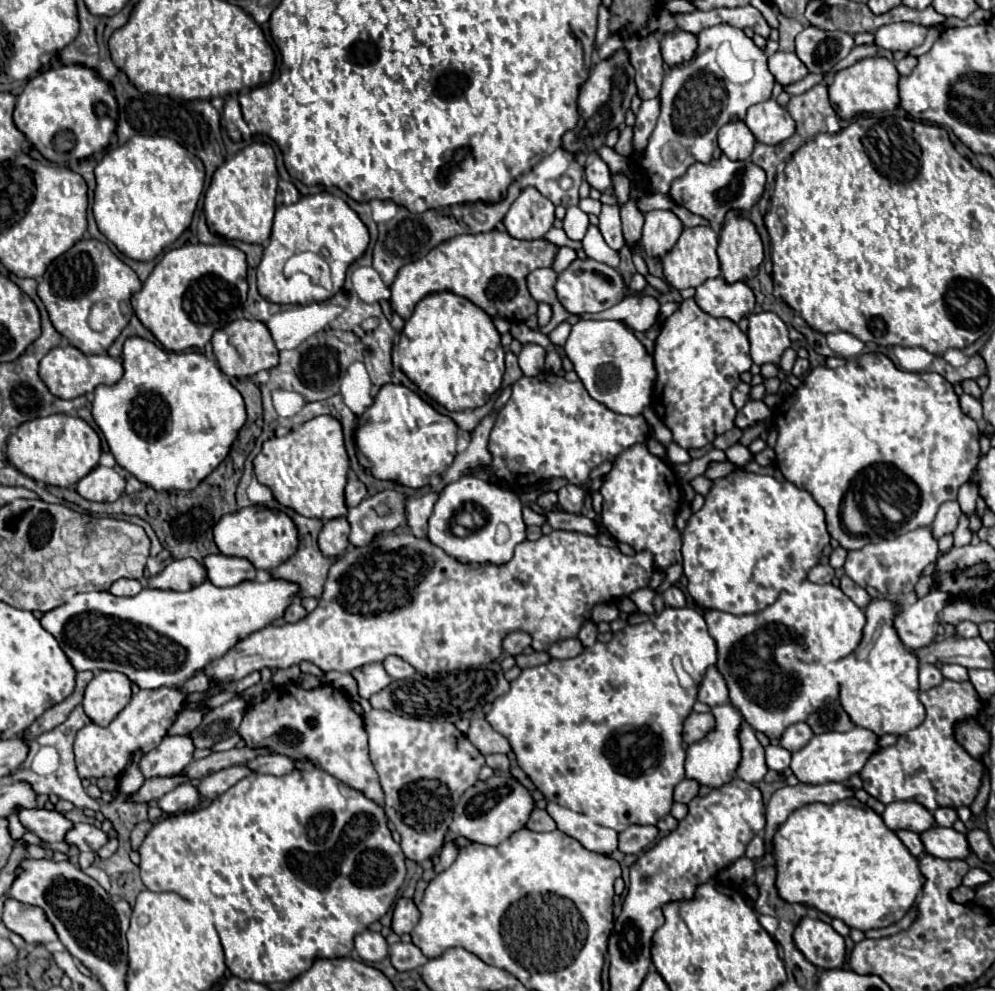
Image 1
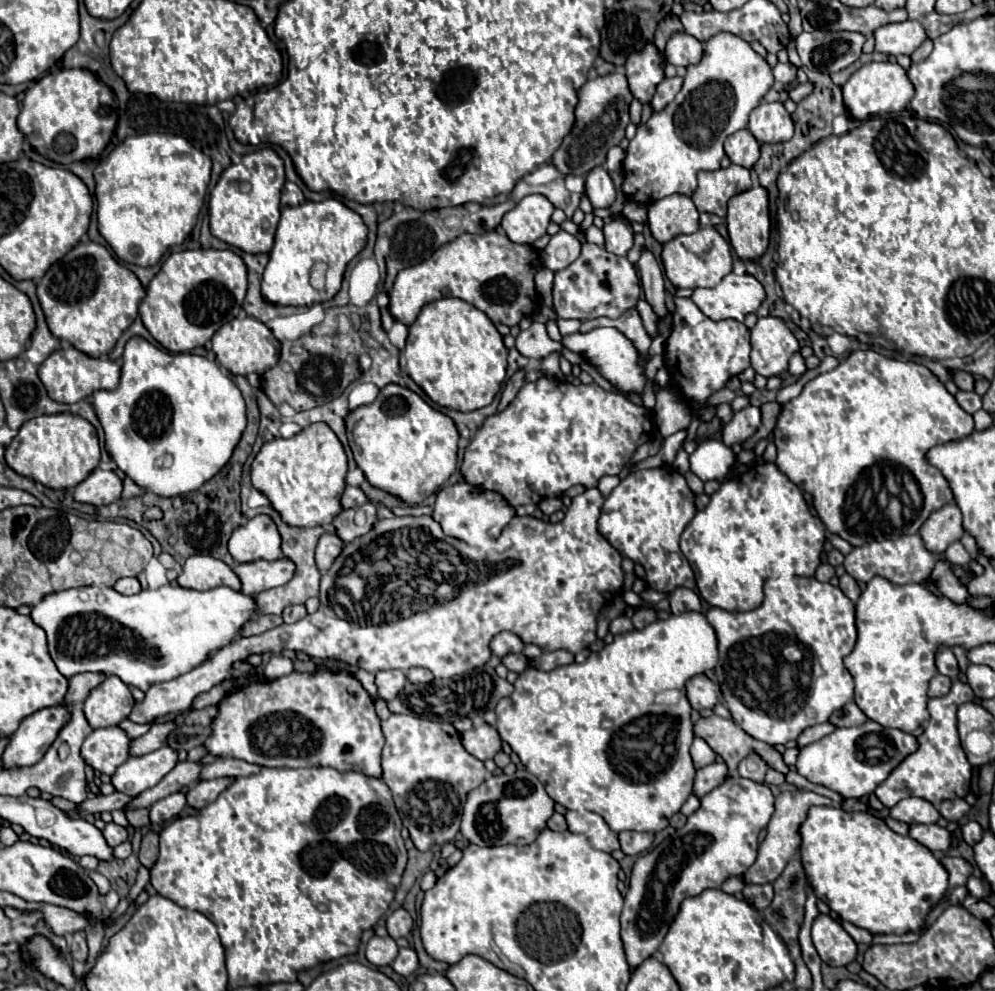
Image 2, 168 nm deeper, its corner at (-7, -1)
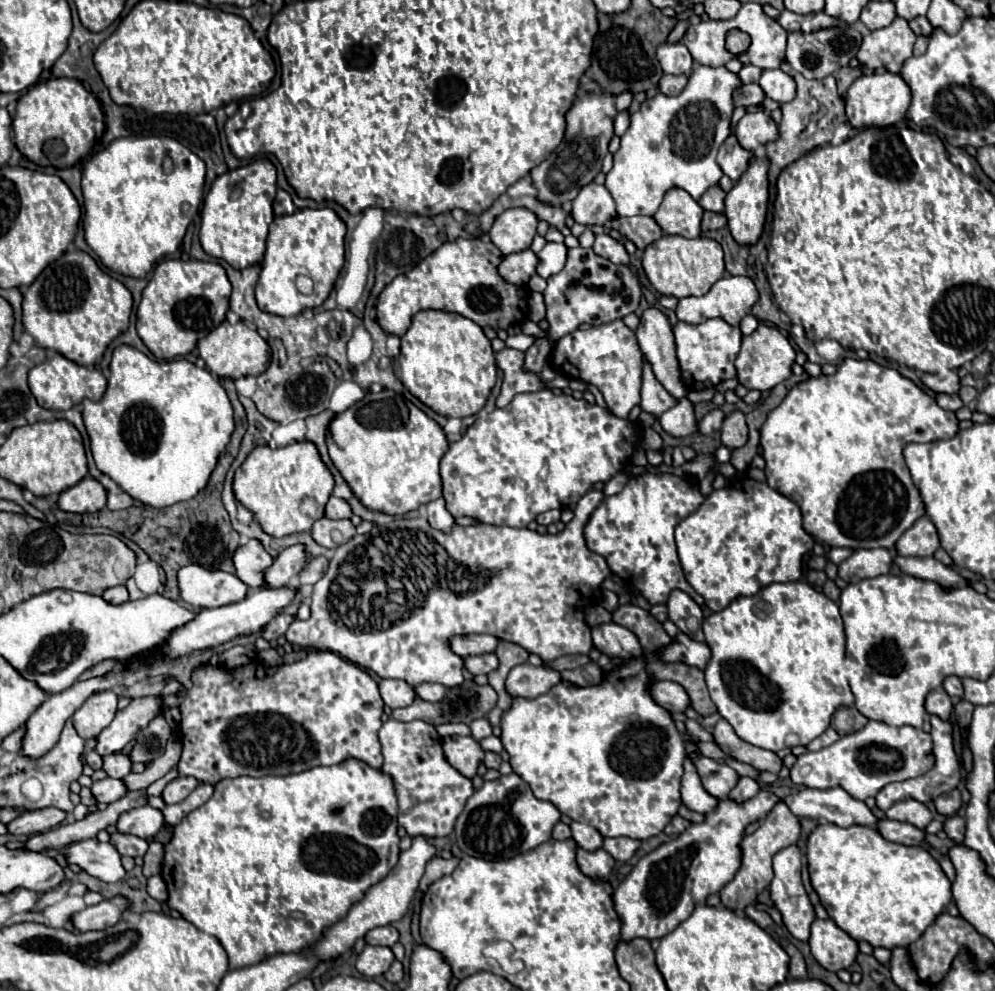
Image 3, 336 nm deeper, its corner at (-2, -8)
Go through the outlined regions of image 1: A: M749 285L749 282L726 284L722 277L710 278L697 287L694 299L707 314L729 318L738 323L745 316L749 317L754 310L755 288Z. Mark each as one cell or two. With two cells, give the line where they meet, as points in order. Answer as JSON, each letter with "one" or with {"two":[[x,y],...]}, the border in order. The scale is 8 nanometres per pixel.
{"A":"one"}

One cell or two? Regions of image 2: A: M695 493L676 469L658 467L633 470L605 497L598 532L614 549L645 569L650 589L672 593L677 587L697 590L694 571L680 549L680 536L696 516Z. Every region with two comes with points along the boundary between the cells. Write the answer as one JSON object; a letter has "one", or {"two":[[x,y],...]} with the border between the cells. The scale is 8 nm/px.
{"A":"one"}

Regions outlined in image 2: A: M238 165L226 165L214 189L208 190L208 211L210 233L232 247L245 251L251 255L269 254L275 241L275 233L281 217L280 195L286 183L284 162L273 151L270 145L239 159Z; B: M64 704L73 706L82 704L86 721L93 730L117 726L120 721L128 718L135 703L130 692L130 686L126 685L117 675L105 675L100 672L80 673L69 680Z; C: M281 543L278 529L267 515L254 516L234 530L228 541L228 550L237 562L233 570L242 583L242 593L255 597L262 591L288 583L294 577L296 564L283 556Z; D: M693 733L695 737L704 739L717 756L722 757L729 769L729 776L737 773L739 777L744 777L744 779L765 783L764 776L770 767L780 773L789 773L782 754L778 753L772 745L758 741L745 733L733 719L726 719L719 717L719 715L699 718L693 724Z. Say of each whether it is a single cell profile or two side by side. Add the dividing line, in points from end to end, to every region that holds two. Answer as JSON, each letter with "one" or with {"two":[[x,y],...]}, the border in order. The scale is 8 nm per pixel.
{"A":"one","B":{"two":[[107,675],[85,697],[82,704]]},"C":{"two":[[283,556],[274,560],[259,559],[239,562],[237,564]]},"D":{"two":[[768,768],[755,752],[751,752],[737,765],[736,772]]}}

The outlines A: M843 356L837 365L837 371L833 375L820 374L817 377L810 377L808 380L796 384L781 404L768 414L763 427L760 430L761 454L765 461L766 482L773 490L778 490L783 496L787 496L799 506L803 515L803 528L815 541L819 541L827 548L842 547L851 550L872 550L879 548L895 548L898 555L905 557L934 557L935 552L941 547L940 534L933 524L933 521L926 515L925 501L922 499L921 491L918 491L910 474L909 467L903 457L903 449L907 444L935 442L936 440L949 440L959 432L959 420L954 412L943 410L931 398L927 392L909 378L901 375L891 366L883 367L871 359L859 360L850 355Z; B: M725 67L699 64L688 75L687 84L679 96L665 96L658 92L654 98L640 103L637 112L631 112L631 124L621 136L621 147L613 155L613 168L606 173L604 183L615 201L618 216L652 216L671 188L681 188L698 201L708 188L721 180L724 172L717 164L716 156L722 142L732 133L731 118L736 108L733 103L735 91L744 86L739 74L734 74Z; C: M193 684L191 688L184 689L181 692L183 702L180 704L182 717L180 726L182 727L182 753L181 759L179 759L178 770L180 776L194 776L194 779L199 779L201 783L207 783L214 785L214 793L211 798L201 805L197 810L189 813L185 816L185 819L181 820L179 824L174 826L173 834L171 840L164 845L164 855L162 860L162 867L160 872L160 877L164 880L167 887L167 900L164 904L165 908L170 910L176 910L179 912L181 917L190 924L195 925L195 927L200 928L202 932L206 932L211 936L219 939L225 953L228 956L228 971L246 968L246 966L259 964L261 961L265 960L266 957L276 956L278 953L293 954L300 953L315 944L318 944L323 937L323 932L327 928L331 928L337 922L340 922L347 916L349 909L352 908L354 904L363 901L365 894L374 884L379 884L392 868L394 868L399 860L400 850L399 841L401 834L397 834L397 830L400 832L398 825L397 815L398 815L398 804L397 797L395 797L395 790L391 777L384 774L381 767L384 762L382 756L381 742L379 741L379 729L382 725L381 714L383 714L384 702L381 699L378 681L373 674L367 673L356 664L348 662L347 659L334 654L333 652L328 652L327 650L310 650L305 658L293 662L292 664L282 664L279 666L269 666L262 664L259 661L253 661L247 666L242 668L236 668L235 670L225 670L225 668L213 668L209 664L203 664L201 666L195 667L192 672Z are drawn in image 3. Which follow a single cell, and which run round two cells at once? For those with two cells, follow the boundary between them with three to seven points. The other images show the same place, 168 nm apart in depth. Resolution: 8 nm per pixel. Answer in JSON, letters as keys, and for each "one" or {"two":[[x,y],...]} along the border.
{"A":{"two":[[925,515],[923,514],[896,540],[894,547]]},"B":"one","C":{"two":[[380,769],[360,759],[349,758],[287,775],[243,774],[223,778],[213,784]]}}

